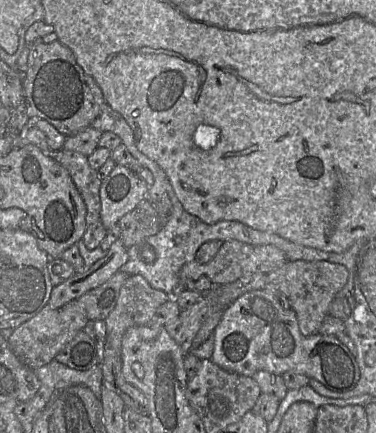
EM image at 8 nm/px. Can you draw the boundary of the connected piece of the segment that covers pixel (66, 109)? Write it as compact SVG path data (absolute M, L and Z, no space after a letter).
M58 40L46 44L29 44L23 88L29 118L46 120L65 136L90 127L102 105L107 104L96 81L77 64L73 52Z

